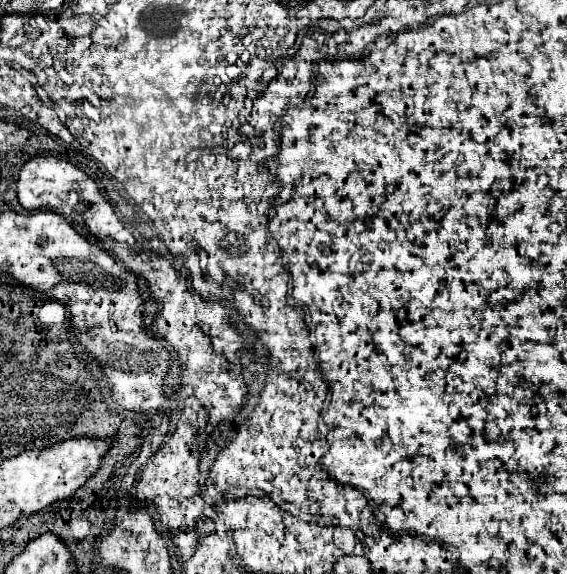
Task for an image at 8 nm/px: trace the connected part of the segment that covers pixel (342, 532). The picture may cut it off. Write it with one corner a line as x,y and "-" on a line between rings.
336,528
332,530
332,542
340,548
344,554
352,554
356,539
352,530
347,528

